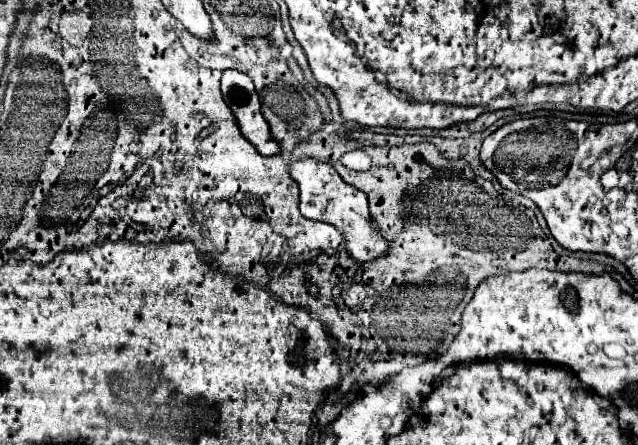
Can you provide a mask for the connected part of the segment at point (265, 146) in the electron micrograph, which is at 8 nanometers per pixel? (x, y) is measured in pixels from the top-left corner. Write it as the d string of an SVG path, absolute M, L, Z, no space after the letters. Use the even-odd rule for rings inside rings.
M227 69L221 77L221 93L231 109L241 135L257 147L263 155L275 155L279 153L279 147L269 137L269 125L261 115L261 103L253 89L253 81L249 75L243 75L241 71Z

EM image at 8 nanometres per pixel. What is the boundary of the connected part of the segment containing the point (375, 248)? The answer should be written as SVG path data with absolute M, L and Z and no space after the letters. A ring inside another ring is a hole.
M305 157L305 159L299 159L289 165L289 175L299 185L299 191L301 191L301 197L299 197L301 215L307 219L313 219L313 221L323 221L323 223L335 225L345 235L347 251L353 259L371 261L371 259L379 257L383 251L387 251L389 243L369 223L367 197L359 189L347 185L329 163L321 163L311 157Z

